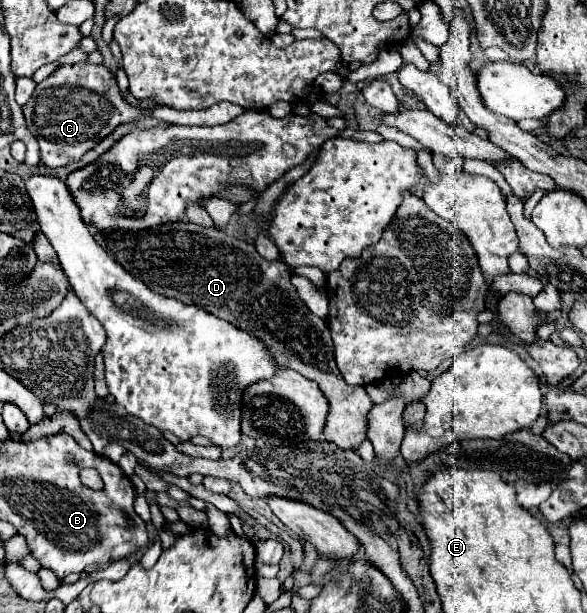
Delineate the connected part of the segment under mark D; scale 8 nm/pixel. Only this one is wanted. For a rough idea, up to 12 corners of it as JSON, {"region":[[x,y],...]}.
{"region":[[187,221],[105,243],[149,289],[229,319],[329,399],[339,449],[373,401],[343,381],[289,267]]}

